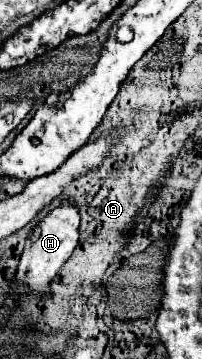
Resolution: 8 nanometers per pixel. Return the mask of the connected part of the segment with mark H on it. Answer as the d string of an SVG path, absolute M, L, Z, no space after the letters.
M66 198L58 208L50 210L30 232L20 264L16 274L16 284L28 286L28 290L46 294L50 290L52 278L58 274L58 270L64 266L64 262L70 258L72 250L78 244L78 226L80 226L80 212L74 206L72 198Z

